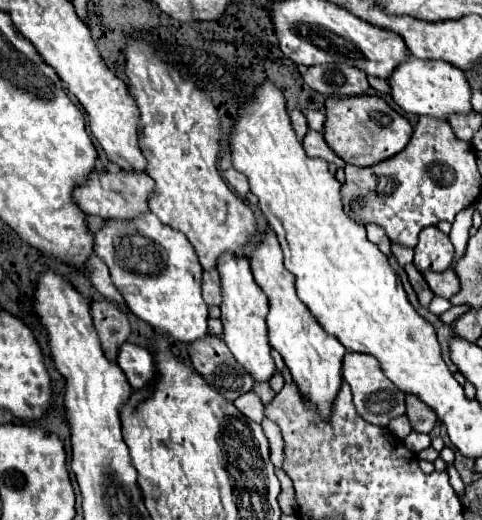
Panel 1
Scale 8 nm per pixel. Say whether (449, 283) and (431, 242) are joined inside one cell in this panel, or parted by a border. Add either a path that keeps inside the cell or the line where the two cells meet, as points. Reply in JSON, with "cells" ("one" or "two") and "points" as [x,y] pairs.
{"cells":"two","points":[[423,273],[427,271],[437,273],[445,272],[448,271],[448,268],[451,267]]}

